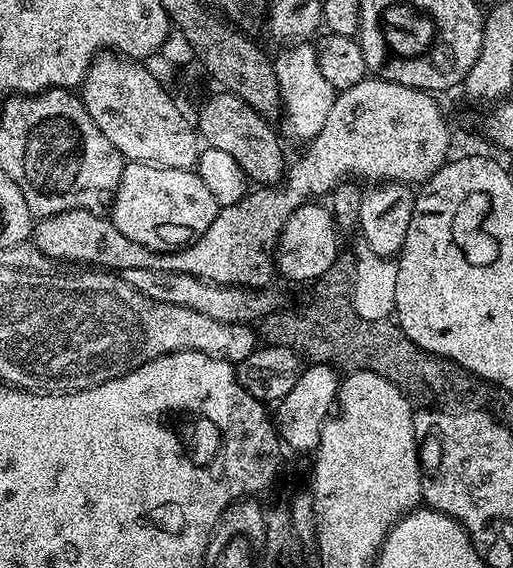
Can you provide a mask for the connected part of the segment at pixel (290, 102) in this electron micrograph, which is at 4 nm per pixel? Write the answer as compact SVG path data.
M293 43L282 48L278 57L273 61L273 70L279 79L281 92L280 112L285 113L285 129L297 141L308 143L313 140L327 123L327 114L333 106L335 91L327 78L319 72L317 51L309 43Z

